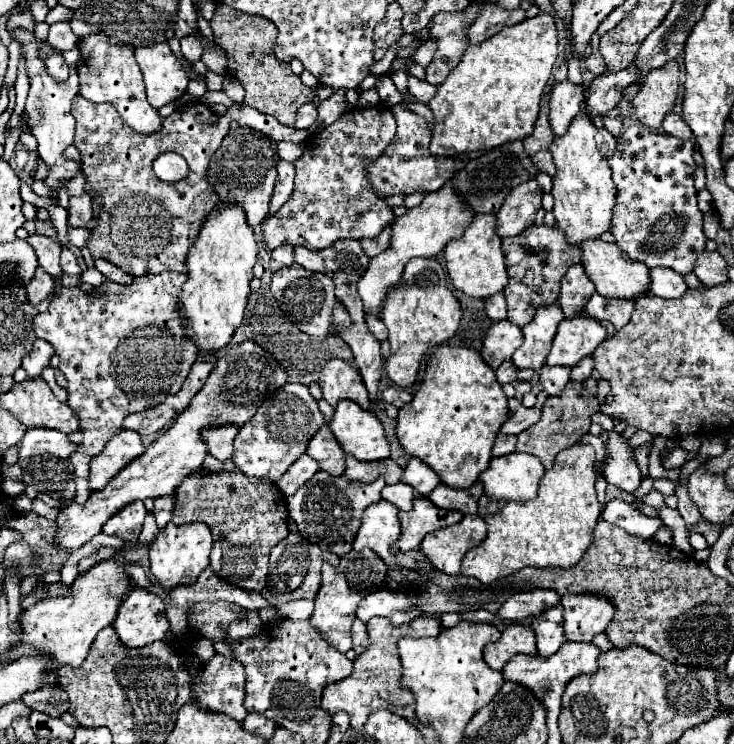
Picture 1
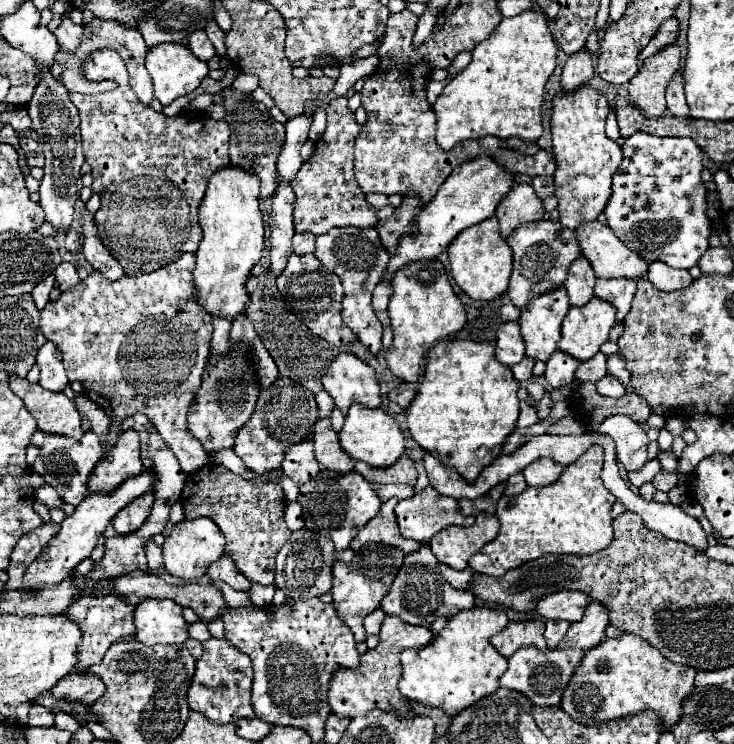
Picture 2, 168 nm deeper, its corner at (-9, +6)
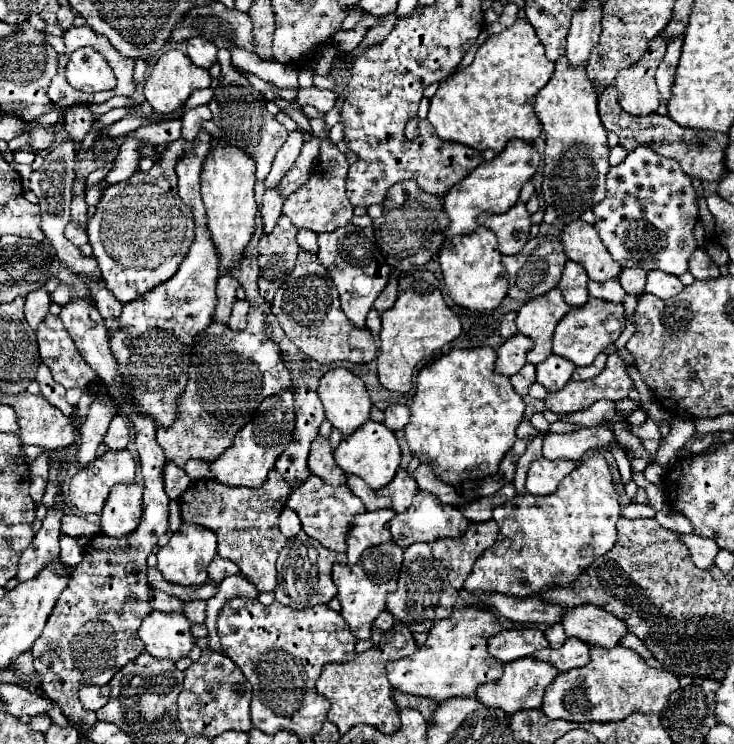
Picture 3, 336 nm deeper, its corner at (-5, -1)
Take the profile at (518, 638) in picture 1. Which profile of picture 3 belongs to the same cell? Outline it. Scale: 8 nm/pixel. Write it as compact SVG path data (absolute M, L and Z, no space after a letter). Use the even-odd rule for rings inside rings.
M521 628L521 630L501 630L497 636L489 638L489 654L503 664L513 662L523 656L547 648L547 640L539 628Z

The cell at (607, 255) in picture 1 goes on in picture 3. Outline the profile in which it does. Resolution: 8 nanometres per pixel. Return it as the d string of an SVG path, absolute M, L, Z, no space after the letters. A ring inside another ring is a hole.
M575 220L575 224L561 228L561 242L567 258L581 264L591 280L607 282L621 274L621 266L611 258L593 224Z

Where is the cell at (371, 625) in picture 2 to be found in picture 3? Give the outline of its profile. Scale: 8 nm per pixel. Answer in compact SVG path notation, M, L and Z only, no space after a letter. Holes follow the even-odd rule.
M383 610L377 618L375 618L375 622L373 622L373 630L371 630L371 642L373 642L373 646L377 646L379 644L379 638L381 638L381 634L387 630L387 628L391 628L393 626L393 622L395 622L395 618L387 612L387 610Z

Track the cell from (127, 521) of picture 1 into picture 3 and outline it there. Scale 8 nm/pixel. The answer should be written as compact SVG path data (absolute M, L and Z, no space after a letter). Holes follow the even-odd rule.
M119 484L111 490L101 512L101 530L105 536L121 538L131 534L143 514L143 486Z

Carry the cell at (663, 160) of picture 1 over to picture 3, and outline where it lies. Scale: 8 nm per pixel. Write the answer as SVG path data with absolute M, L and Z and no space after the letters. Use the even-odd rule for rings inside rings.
M647 144L637 146L607 174L607 198L593 208L595 228L609 254L623 268L663 270L675 276L687 272L689 258L697 250L693 236L699 204L691 178L677 160L657 154Z

